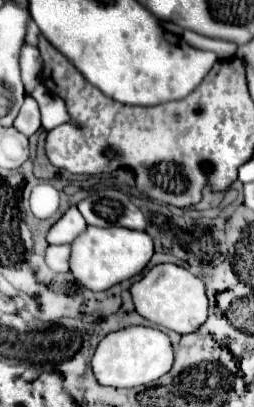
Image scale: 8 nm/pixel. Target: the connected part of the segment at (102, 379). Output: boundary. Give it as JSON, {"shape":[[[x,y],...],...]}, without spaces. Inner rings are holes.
{"shape":[[[127,326],[107,334],[99,342],[91,360],[91,368],[95,372],[97,382],[113,388],[135,388],[141,384],[149,384],[151,380],[157,380],[163,374],[167,374],[171,370],[171,364],[173,364],[173,350],[167,334],[151,326]],[[151,362],[155,368],[153,370],[155,378],[151,378]]]}

